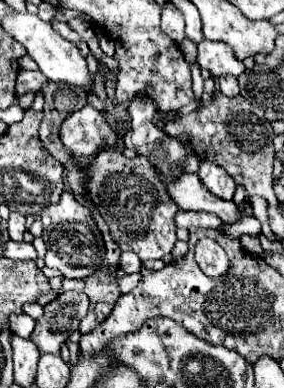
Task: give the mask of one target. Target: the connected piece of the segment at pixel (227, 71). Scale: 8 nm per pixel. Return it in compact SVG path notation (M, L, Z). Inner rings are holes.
M202 39L198 43L198 63L202 69L208 69L212 75L232 75L238 77L244 71L244 65L234 59L226 43Z

